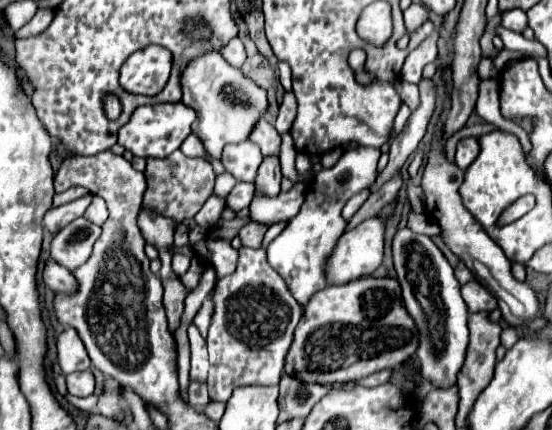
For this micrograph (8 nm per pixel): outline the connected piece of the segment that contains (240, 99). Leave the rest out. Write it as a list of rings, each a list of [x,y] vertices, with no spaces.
[[[209,50],[203,56],[193,58],[181,74],[183,104],[197,112],[193,134],[197,134],[205,150],[213,158],[221,158],[221,150],[229,142],[243,142],[249,138],[255,120],[265,114],[267,94],[251,80],[243,76],[239,68],[227,64],[217,50]]]

